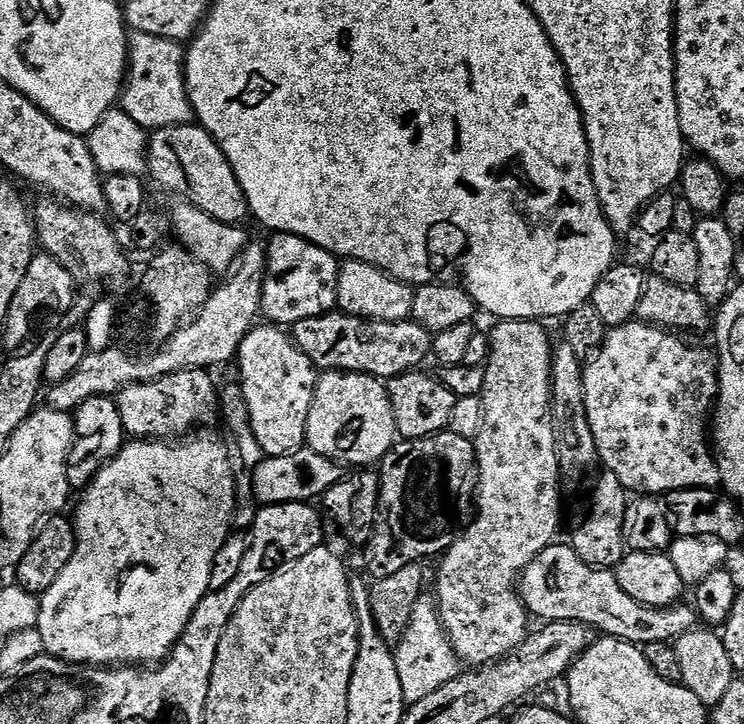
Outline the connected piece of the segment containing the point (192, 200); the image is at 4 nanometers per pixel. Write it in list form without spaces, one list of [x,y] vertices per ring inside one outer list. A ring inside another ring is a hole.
[[[199,123],[176,125],[153,131],[148,137],[148,171],[149,177],[156,179],[160,188],[180,196],[181,201],[194,205],[198,210],[210,214],[223,224],[243,225],[250,213],[246,194],[230,166],[226,154],[214,142],[214,138],[201,128]]]

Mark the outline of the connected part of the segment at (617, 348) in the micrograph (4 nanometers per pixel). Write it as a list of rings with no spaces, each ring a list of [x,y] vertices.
[[[633,322],[611,329],[604,344],[591,357],[592,361],[584,364],[584,405],[587,407],[588,421],[592,430],[592,441],[596,443],[596,451],[600,462],[613,472],[615,479],[623,484],[625,489],[636,491],[636,494],[667,494],[683,488],[715,488],[721,487],[720,465],[714,455],[710,443],[710,421],[720,395],[720,373],[718,360],[711,347],[703,348],[700,344],[691,344],[691,339],[671,330],[654,328],[651,324]]]

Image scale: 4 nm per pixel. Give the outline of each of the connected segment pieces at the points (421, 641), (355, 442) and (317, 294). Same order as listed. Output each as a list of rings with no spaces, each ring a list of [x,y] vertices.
[[[423,594],[416,602],[408,630],[403,633],[401,643],[395,647],[395,665],[401,679],[405,703],[413,704],[434,694],[439,686],[444,686],[459,675],[462,664],[452,641],[445,633],[439,616],[439,607],[435,597]]]
[[[325,372],[317,379],[310,418],[306,422],[307,447],[344,466],[376,466],[397,440],[392,400],[387,387],[375,376],[361,372]]]
[[[277,232],[271,237],[272,241],[267,241],[266,251],[268,253],[268,265],[266,266],[266,274],[264,275],[264,293],[262,294],[262,312],[265,317],[269,316],[271,323],[276,326],[291,326],[302,322],[302,318],[318,318],[325,316],[326,313],[333,311],[336,308],[336,299],[338,298],[338,270],[340,269],[341,261],[333,256],[324,248],[320,248],[317,244],[310,243],[306,238],[295,236],[289,232]]]

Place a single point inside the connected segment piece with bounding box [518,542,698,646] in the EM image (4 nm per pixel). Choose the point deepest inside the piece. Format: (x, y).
(557, 586)

